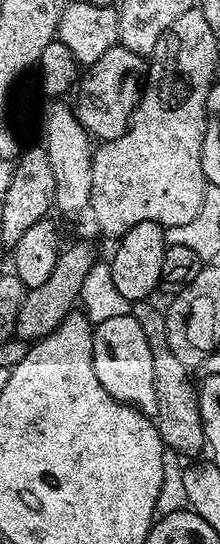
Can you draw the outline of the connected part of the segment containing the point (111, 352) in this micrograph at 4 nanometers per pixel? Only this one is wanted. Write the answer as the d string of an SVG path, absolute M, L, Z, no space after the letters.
M132 313L115 316L112 320L103 320L93 326L93 363L99 384L112 398L128 403L143 414L157 414L151 348L147 344L147 336L143 336L143 328L139 328L139 320L135 320Z

